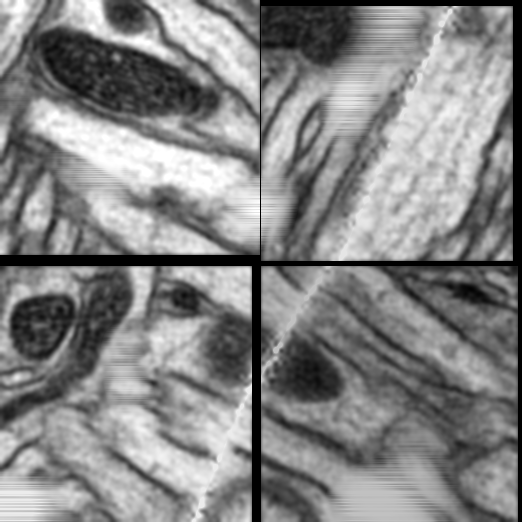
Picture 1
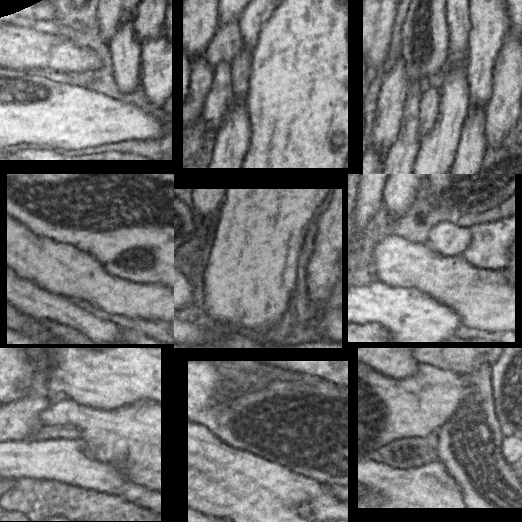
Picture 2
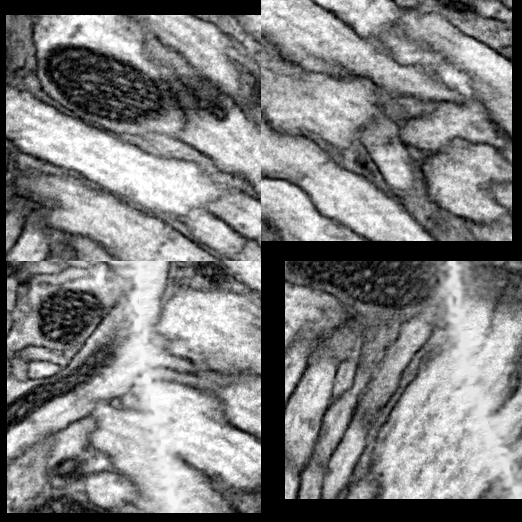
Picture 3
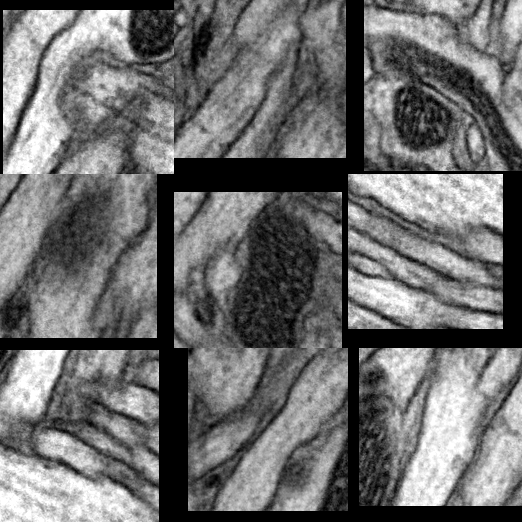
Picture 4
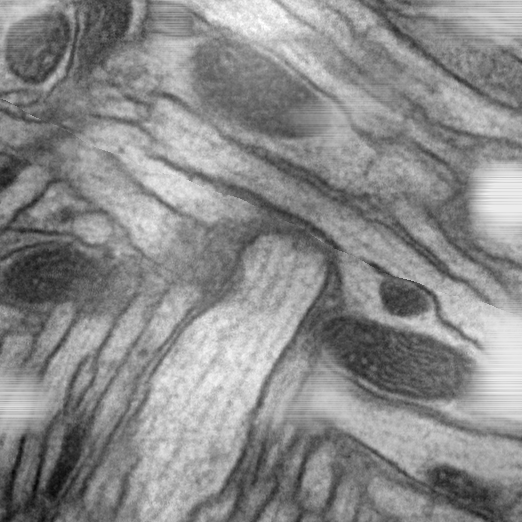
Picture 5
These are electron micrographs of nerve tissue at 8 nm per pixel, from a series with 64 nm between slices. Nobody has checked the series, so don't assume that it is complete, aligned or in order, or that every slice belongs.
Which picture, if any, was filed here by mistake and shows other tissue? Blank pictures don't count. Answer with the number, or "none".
none

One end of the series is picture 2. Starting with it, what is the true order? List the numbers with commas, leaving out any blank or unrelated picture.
2, 5, 1, 4, 3

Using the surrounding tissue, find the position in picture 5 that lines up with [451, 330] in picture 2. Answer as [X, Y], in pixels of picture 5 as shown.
[77, 126]

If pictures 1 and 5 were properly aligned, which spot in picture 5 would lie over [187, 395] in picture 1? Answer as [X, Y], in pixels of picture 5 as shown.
[183, 117]

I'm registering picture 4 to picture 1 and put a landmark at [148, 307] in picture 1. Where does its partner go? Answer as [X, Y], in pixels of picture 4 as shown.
[401, 14]

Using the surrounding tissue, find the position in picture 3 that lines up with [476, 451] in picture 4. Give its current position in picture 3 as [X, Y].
[141, 211]

